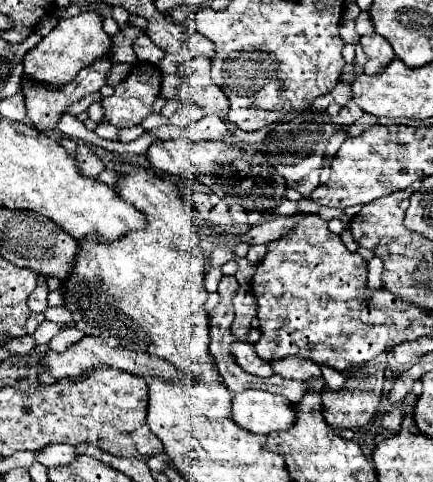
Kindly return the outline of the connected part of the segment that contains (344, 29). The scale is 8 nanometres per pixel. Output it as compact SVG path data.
M343 19L343 21L341 21L341 27L339 27L339 33L341 33L341 39L343 39L345 43L357 43L357 41L359 41L359 33L355 31L353 21Z

